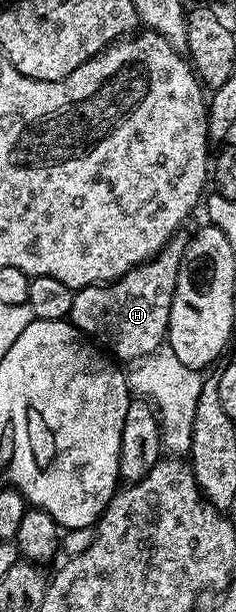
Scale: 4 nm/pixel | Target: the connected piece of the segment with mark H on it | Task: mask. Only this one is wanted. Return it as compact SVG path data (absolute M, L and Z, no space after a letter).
M178 233L149 262L131 268L121 278L80 288L73 296L69 322L90 340L105 343L101 345L114 360L148 358L163 346L169 333L171 301L175 297L186 242L186 236Z

